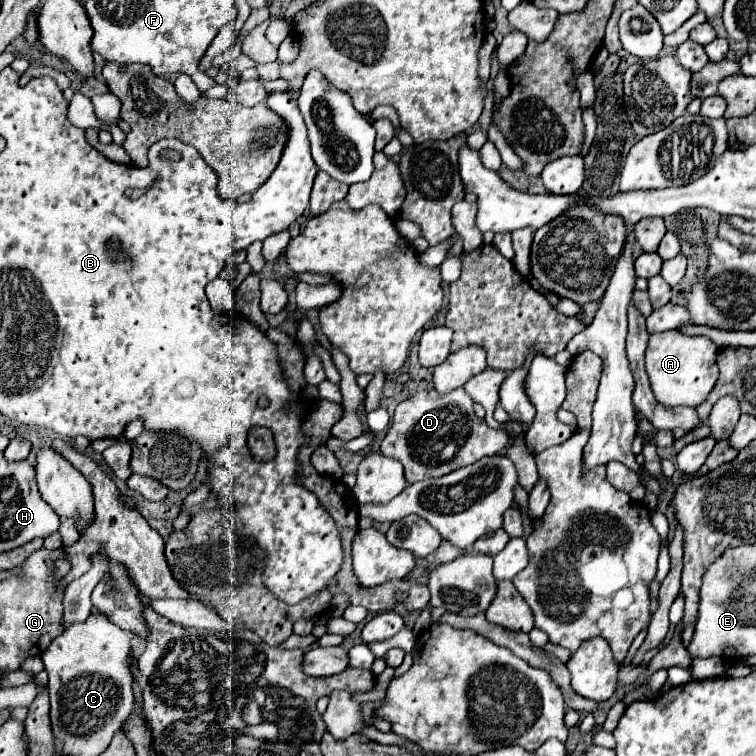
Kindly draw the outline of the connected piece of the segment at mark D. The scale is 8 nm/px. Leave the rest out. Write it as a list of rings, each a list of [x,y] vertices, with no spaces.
[[[463,388],[449,394],[423,390],[395,408],[391,426],[381,442],[381,454],[399,460],[405,468],[407,484],[413,484],[425,478],[445,476],[481,460],[483,456],[499,454],[507,444],[509,436],[503,430],[489,428],[485,420],[475,414],[473,400]]]

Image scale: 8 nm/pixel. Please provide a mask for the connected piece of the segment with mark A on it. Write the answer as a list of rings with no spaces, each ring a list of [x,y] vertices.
[[[677,328],[661,334],[651,334],[645,352],[645,366],[657,402],[663,406],[701,404],[713,390],[719,376],[715,356],[717,356],[717,346],[707,336],[687,336]]]

